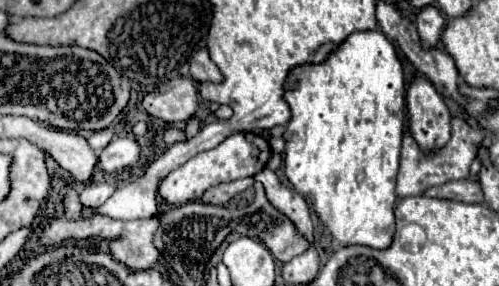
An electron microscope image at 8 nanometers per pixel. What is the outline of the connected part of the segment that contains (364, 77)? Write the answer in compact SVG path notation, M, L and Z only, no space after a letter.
M379 30L351 34L323 64L291 70L285 100L293 114L285 132L285 176L295 192L307 200L339 246L389 248L395 234L395 178L405 128L405 78L393 44Z

